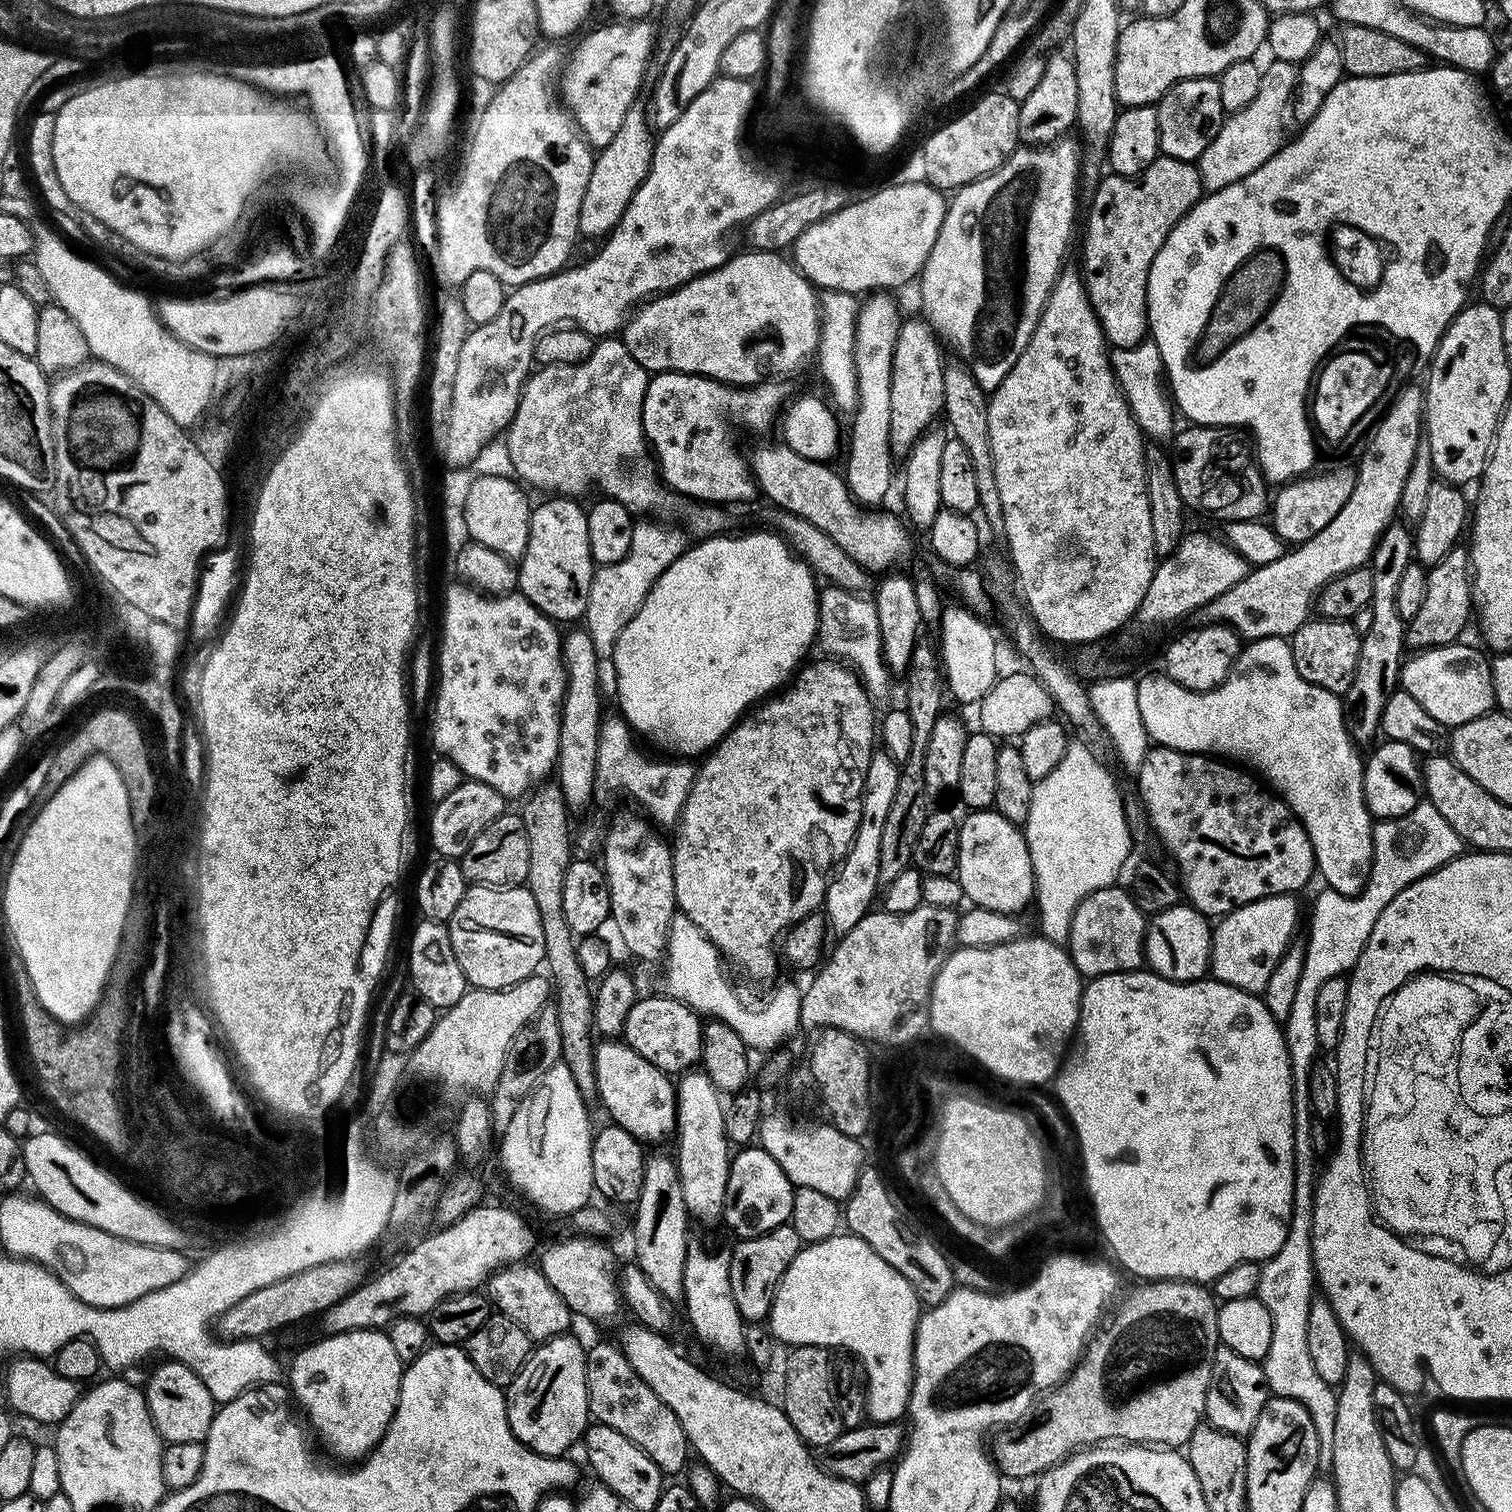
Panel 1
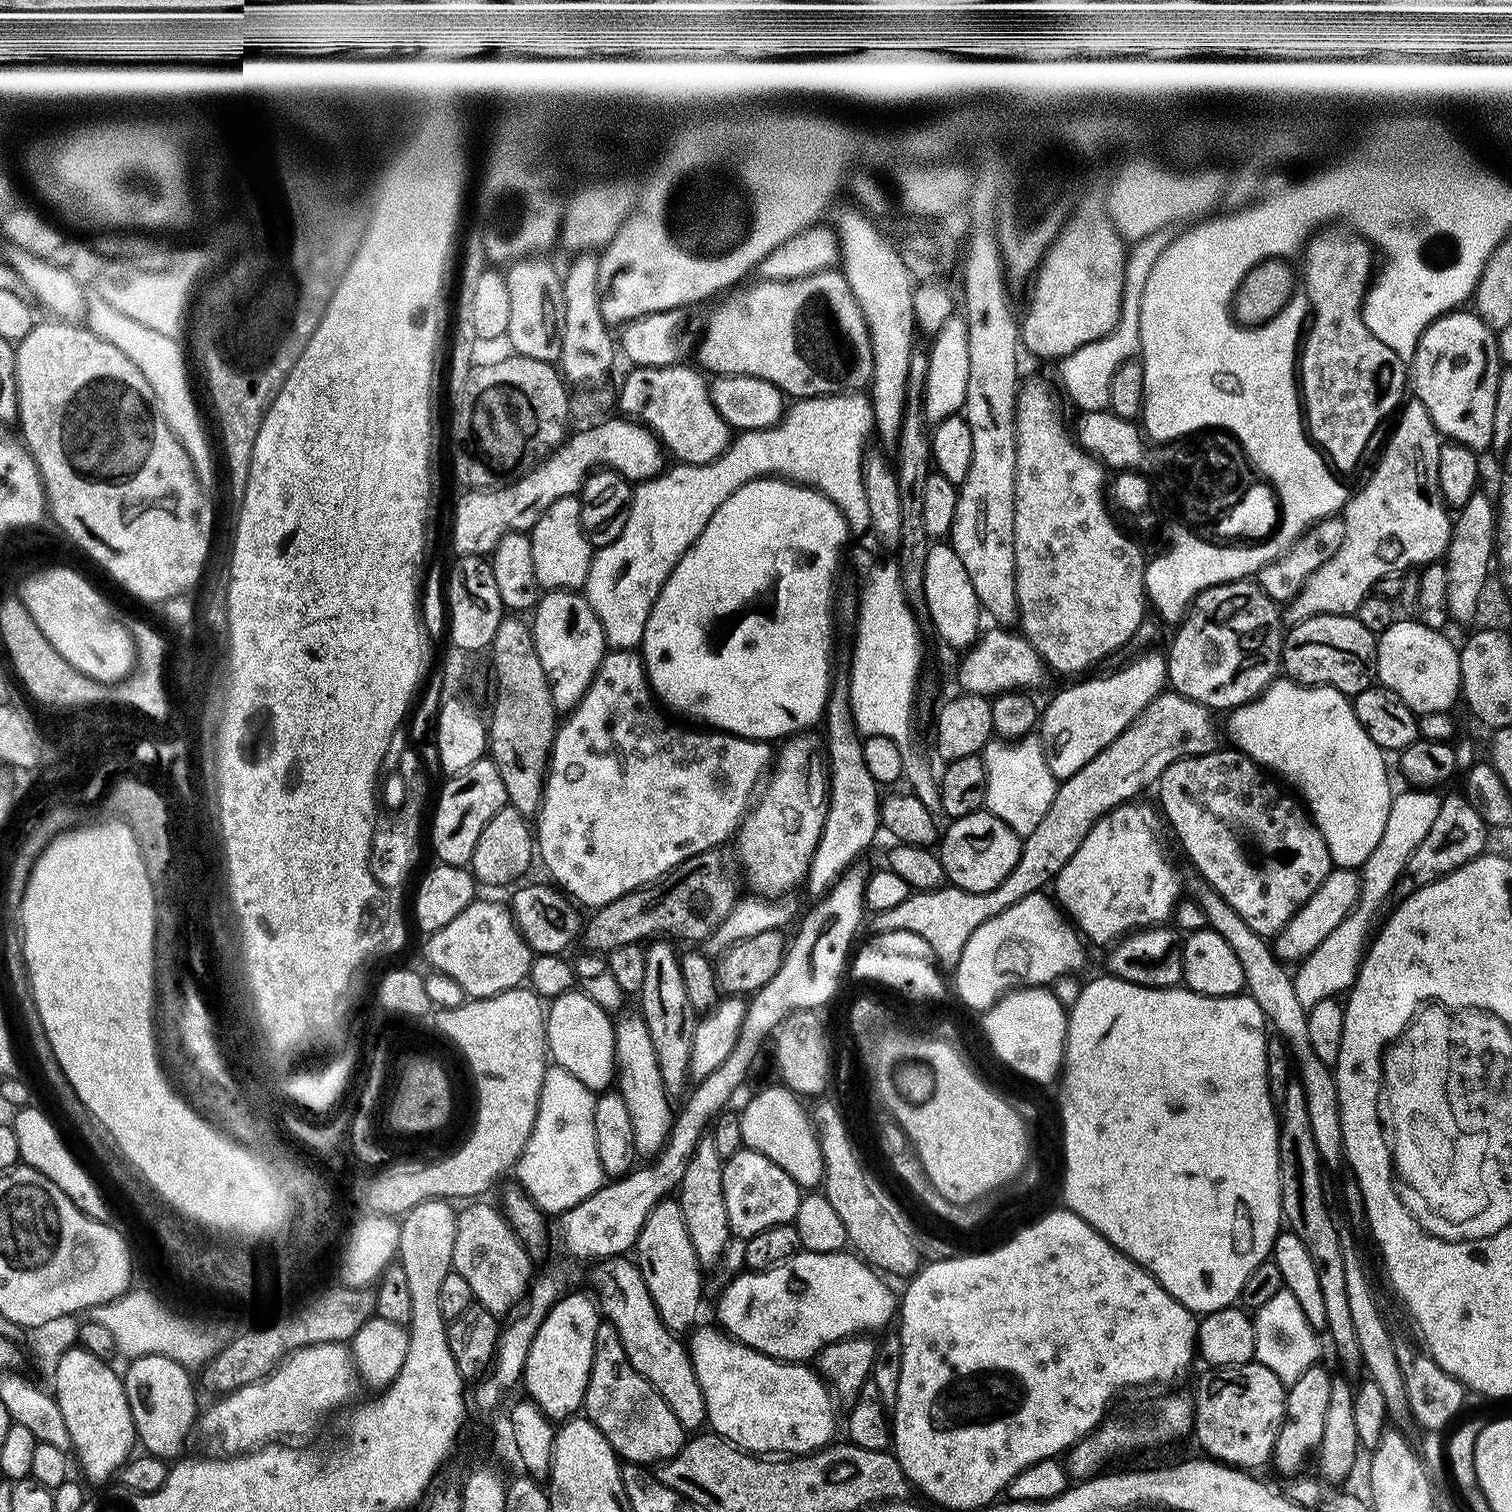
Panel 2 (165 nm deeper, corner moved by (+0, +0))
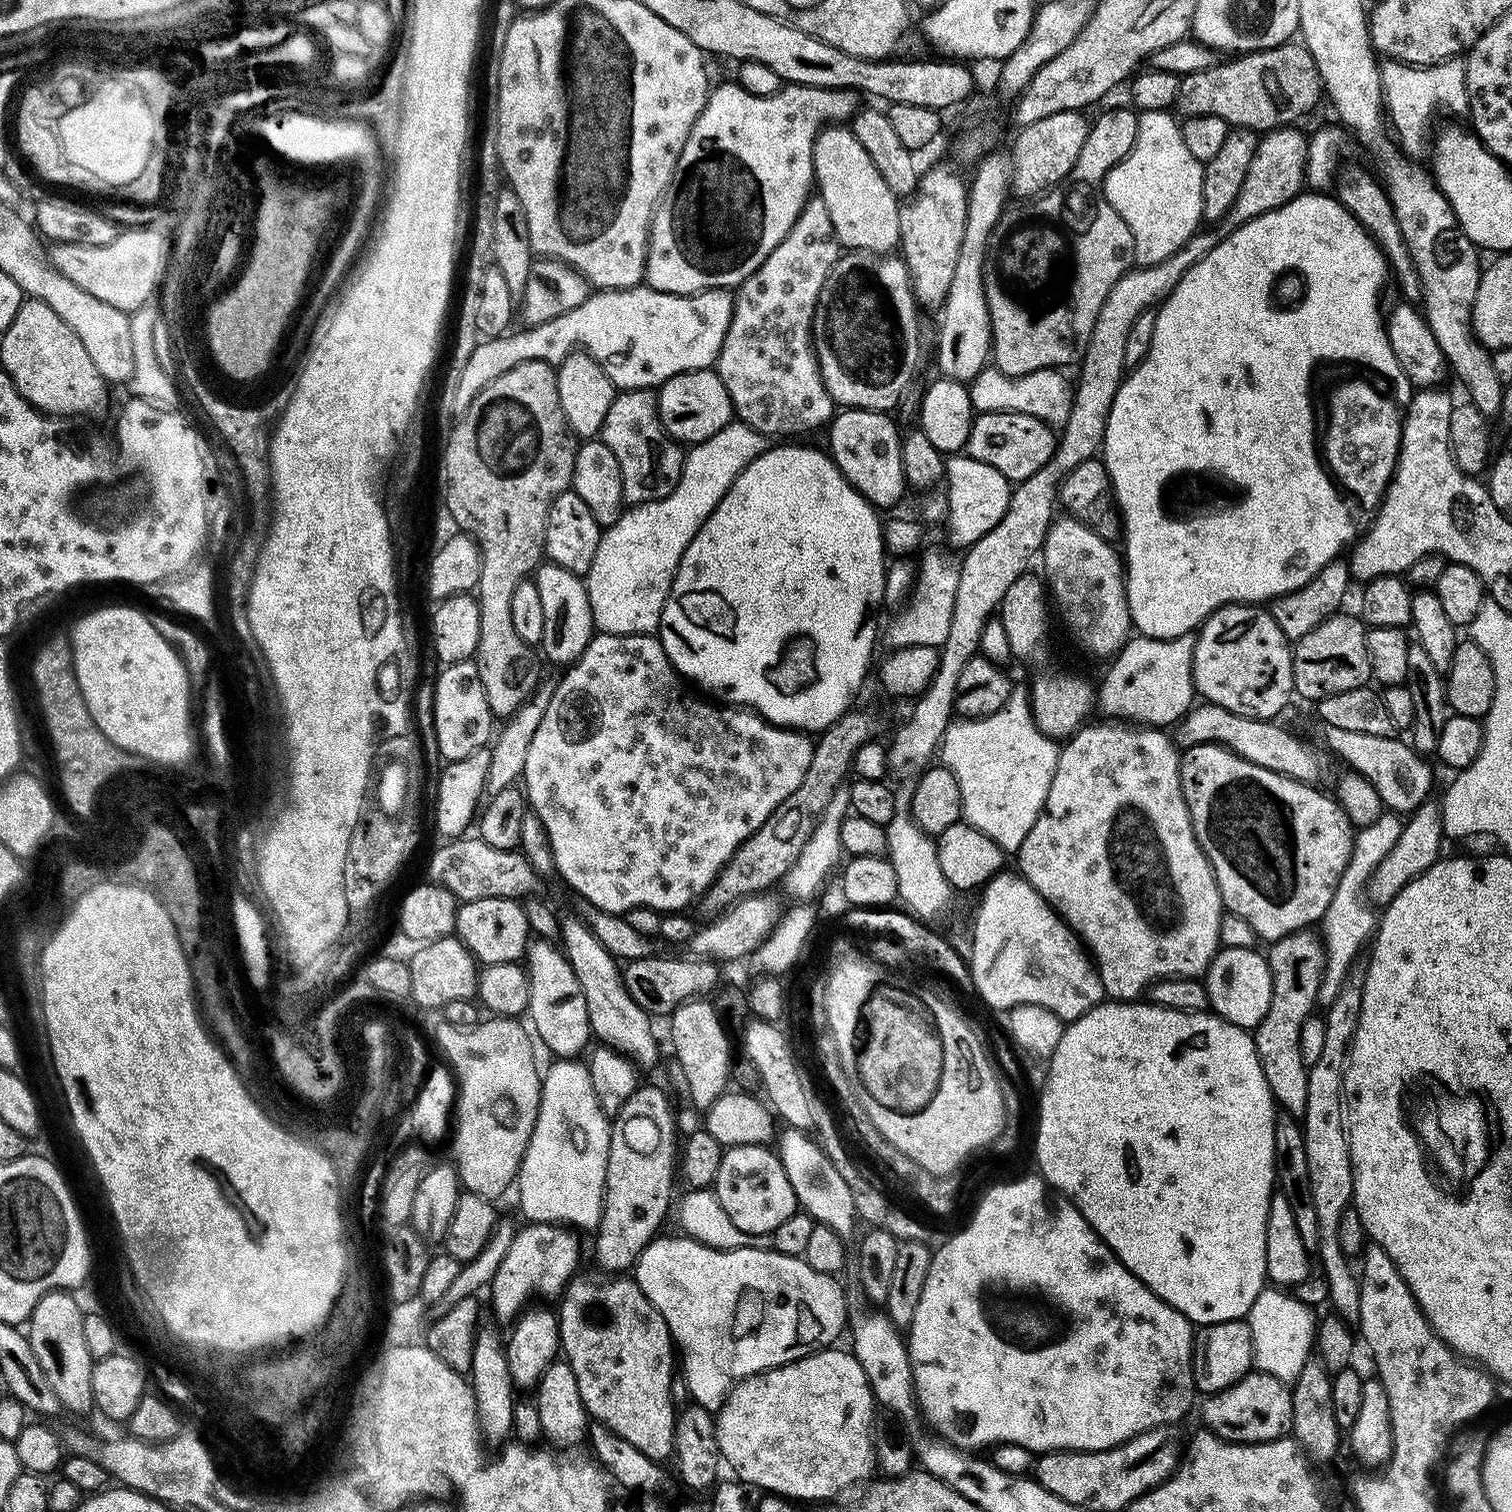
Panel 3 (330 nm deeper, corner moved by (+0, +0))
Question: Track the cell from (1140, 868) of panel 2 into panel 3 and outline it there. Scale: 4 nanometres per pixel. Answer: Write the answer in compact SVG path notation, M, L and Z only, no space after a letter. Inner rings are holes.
M1124 722L1102 723L1106 724L1089 723L1081 727L1069 736L1060 748L1058 766L1050 782L1050 794L1046 794L1046 802L1034 826L1030 826L1026 842L1022 842L1022 846L1014 853L1014 860L1020 867L1017 868L1019 875L1023 876L1027 884L1034 886L1034 890L1038 890L1040 897L1056 910L1061 920L1080 937L1085 949L1094 957L1105 997L1116 1002L1136 1002L1143 997L1140 995L1143 992L1145 995L1146 990L1151 989L1158 980L1203 977L1221 947L1220 923L1224 916L1226 917L1226 909L1220 897L1218 882L1214 878L1214 870L1196 840L1194 826L1190 822L1180 781L1181 749L1175 739L1159 727L1129 726Z

